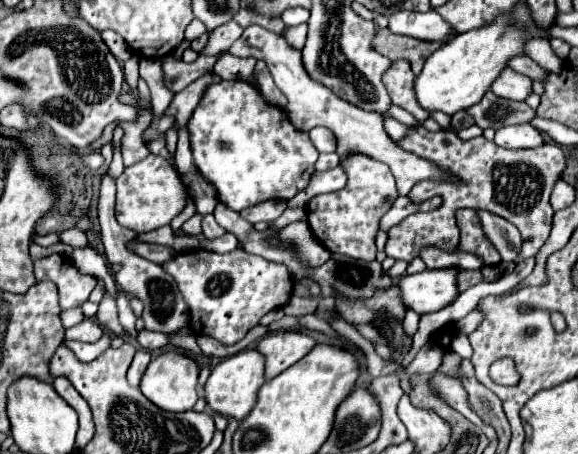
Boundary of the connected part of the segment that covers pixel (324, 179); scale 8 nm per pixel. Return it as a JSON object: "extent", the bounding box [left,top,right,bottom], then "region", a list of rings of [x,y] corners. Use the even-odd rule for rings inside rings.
{"extent":[287,167,341,207],"region":[[[335,167],[335,169],[331,169],[331,171],[315,171],[313,173],[313,177],[311,177],[311,181],[309,181],[309,185],[307,185],[307,189],[303,189],[293,201],[289,201],[287,205],[289,207],[305,207],[305,203],[311,199],[311,197],[315,197],[315,195],[319,195],[319,193],[329,193],[329,191],[337,191],[337,189],[341,189],[341,169],[339,167]]]}

